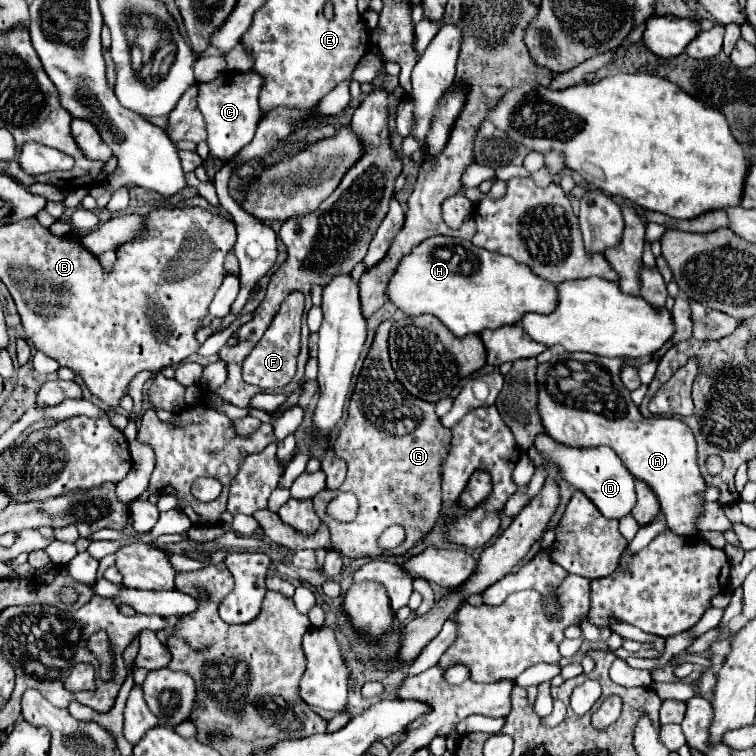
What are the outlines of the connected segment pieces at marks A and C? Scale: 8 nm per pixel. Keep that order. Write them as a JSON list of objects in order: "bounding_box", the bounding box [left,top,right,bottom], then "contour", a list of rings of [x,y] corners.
[{"bounding_box":[538,353,706,537],"contour":[[[556,353],[554,361],[538,367],[538,397],[542,423],[552,439],[568,447],[600,447],[606,445],[616,451],[626,469],[634,479],[644,481],[656,495],[660,513],[666,519],[670,531],[682,537],[692,537],[698,533],[696,519],[702,515],[702,491],[706,491],[706,481],[700,473],[696,459],[696,439],[692,429],[678,419],[644,419],[638,407],[630,399],[630,391],[620,383],[620,359],[598,357],[592,353]]]},{"bounding_box":[198,71,264,159],"contour":[[[256,71],[248,73],[224,73],[218,79],[210,83],[200,85],[200,95],[198,95],[198,109],[202,111],[206,119],[206,129],[208,129],[208,147],[210,147],[210,157],[216,159],[232,159],[242,147],[246,147],[264,117],[258,95],[264,85],[264,79]]]}]

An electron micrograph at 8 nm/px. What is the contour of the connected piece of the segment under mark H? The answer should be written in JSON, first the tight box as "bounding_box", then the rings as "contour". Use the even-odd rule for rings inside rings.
{"bounding_box":[388,235,558,337],"contour":[[[436,235],[422,241],[390,279],[388,297],[406,315],[436,315],[456,337],[518,325],[526,313],[548,315],[558,305],[556,287],[512,257],[474,247],[466,239]]]}

